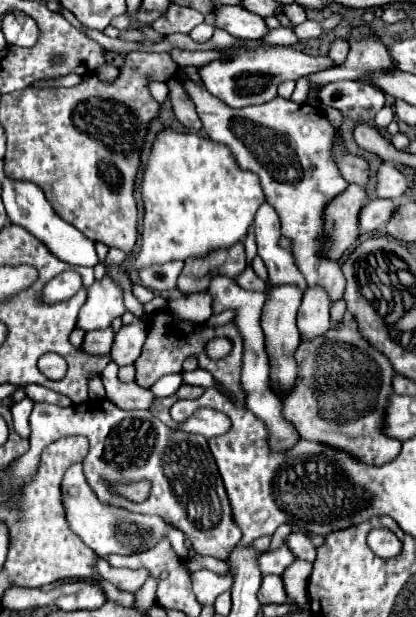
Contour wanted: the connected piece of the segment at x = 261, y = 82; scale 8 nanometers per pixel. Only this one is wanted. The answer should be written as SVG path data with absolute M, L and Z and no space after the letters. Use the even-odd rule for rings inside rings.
M236 48L228 50L232 56L230 62L210 62L200 68L200 76L206 84L206 90L228 104L230 108L246 108L254 104L264 104L276 96L276 86L284 80L298 80L306 74L334 68L332 58L328 56L312 56L294 48Z

